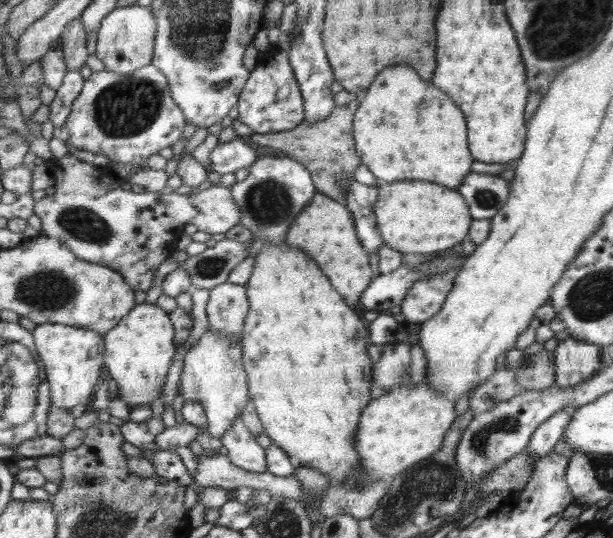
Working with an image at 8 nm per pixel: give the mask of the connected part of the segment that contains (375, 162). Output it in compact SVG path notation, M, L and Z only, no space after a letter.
M385 67L377 83L360 95L352 120L356 154L382 183L424 180L458 189L474 162L467 149L467 127L461 109L449 95L423 81L411 67Z

